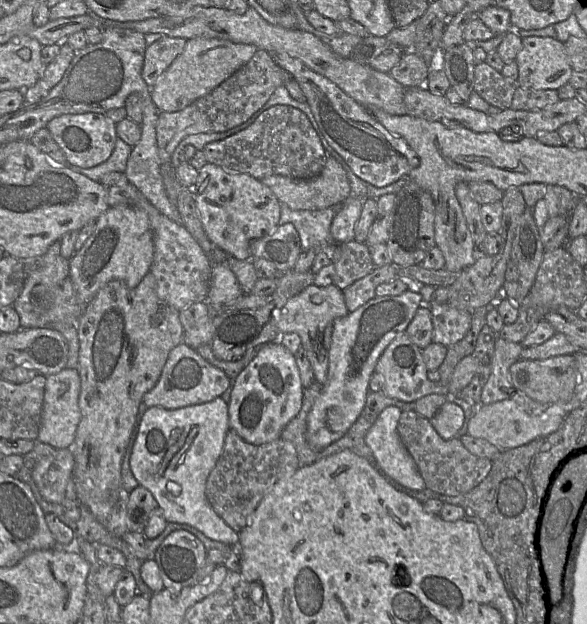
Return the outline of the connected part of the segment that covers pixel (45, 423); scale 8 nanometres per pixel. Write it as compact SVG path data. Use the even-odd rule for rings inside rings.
M64 368L56 374L46 377L41 425L36 440L49 444L55 449L72 446L78 424L81 419L79 395L81 380L78 369Z

